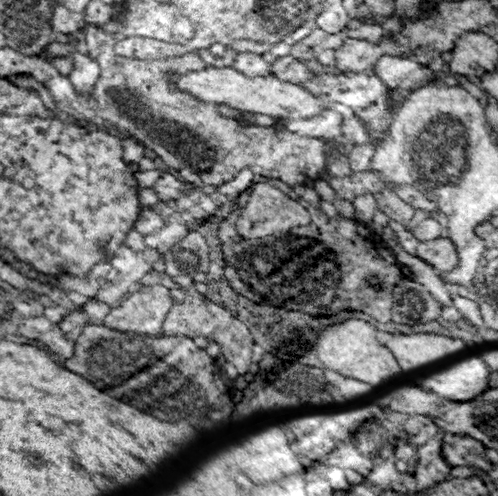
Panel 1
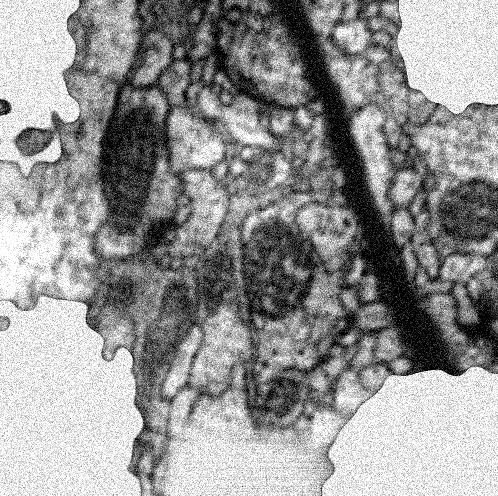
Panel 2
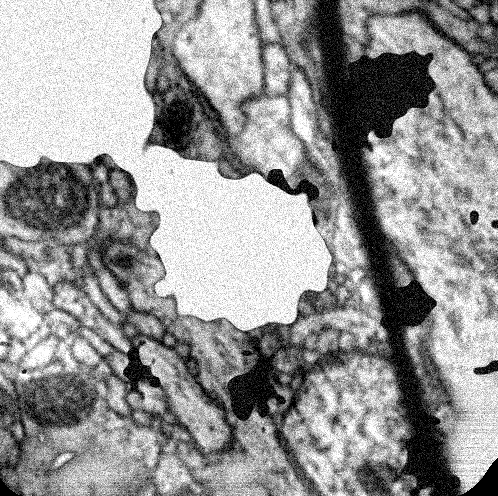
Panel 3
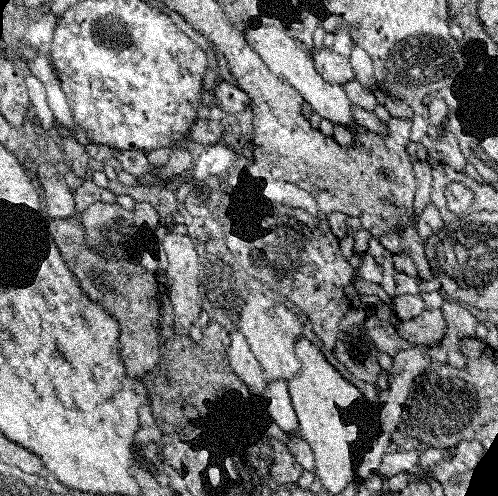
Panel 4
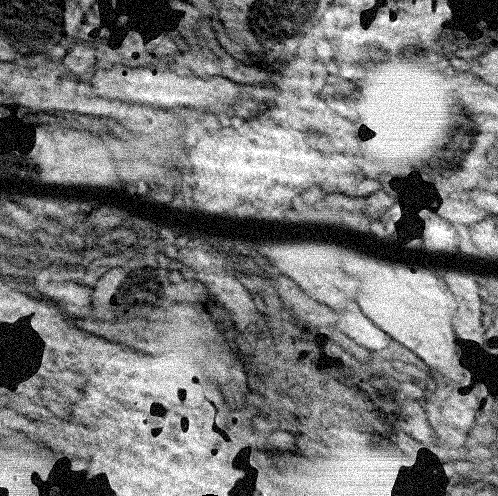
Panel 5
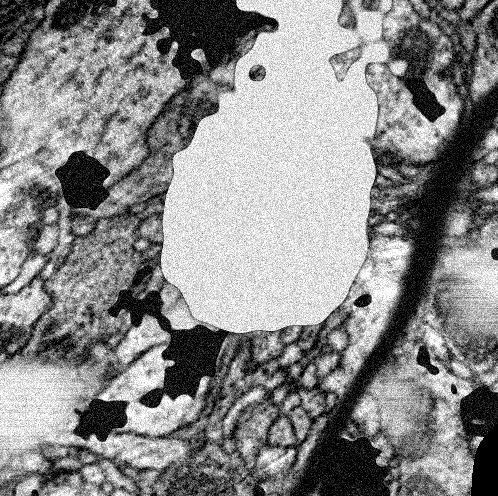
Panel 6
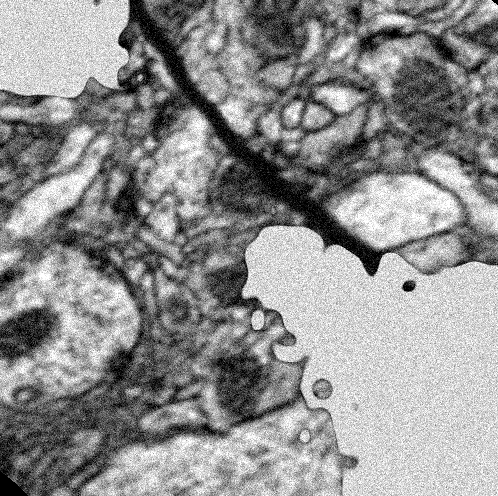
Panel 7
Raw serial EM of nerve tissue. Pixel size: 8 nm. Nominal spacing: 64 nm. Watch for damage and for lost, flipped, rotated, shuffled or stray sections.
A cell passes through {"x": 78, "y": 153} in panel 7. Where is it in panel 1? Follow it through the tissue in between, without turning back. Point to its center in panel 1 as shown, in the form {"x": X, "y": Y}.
{"x": 248, "y": 64}

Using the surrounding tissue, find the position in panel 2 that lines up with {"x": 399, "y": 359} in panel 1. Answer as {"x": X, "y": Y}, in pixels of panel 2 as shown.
{"x": 217, "y": 406}

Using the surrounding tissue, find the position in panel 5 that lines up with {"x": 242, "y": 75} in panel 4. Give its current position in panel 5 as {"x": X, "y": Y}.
{"x": 142, "y": 129}

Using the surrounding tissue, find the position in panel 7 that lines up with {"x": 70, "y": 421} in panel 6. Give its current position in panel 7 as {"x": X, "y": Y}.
{"x": 483, "y": 220}

